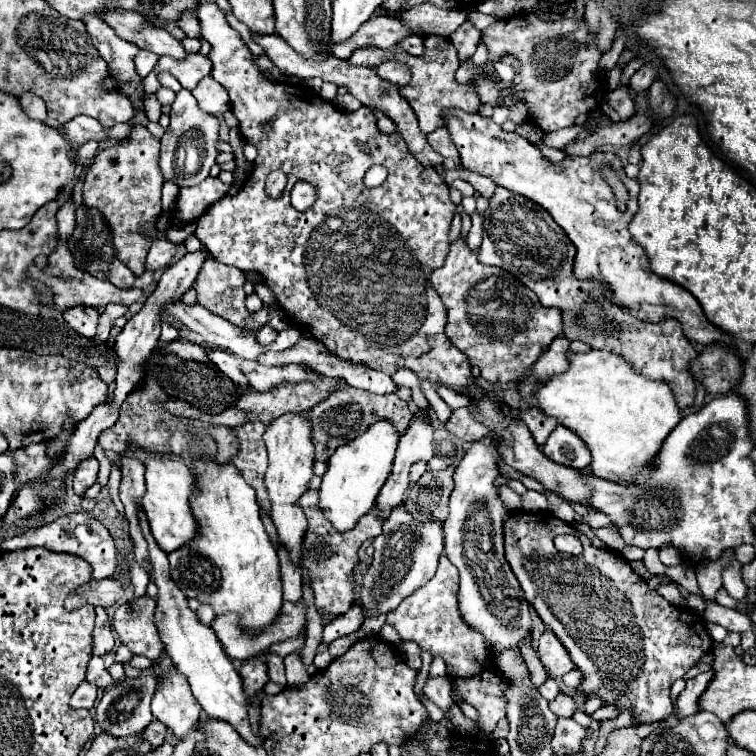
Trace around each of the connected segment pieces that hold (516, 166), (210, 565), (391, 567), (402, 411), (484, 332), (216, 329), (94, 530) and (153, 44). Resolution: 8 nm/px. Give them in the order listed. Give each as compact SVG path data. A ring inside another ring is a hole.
M449 108L443 112L445 128L449 130L459 154L461 166L483 176L489 176L497 186L507 188L515 194L521 194L535 204L543 206L553 220L567 232L569 240L577 248L575 256L575 276L577 278L597 278L607 284L611 292L611 300L619 306L639 310L641 320L663 320L663 318L677 318L683 326L687 338L695 340L697 344L721 344L721 346L735 346L733 338L711 324L699 302L689 294L685 288L659 278L653 274L649 266L649 258L639 246L629 230L629 220L637 214L637 196L639 196L639 182L637 178L627 178L621 166L621 160L615 152L593 152L591 156L567 156L559 166L551 164L541 150L531 144L527 138L505 132L499 124L491 118L481 114L469 114L457 108ZM609 164L611 170L619 176L623 186L629 192L629 200L625 210L619 210L619 202L603 176L603 166Z
M203 458L191 470L197 474L199 494L197 498L193 498L193 516L199 518L197 522L201 524L201 534L197 534L197 538L189 542L189 546L183 546L181 550L169 554L171 578L187 598L197 598L201 604L211 606L219 616L227 612L239 614L239 626L245 632L261 634L281 616L283 588L277 548L269 542L265 534L259 506L255 502L255 490L237 474L237 468L231 462L219 466L213 458Z
M401 504L395 510L391 510L389 518L383 522L383 532L373 540L373 548L375 548L373 564L363 578L363 590L359 596L365 616L377 612L387 614L389 610L399 606L401 598L409 596L413 590L423 586L435 574L437 560L445 548L443 522L439 520L419 522Z
M345 386L343 390L333 392L329 398L325 398L317 406L313 406L309 416L313 418L315 460L327 462L331 458L331 454L337 450L337 446L351 442L357 434L361 434L361 430L365 430L365 426L369 426L369 422L373 422L377 418L389 418L397 426L399 434L403 434L405 426L409 424L411 410L409 410L407 402L401 400L397 394L373 394L369 390Z
M465 238L451 242L445 264L433 270L431 282L447 310L447 338L469 358L471 366L481 370L481 376L487 382L517 382L521 374L549 348L553 338L561 334L561 310L541 306L539 298L535 298L535 294L509 272L481 264L477 260L477 250L471 250Z
M183 300L169 302L163 306L163 312L185 324L189 330L197 332L209 344L231 350L243 360L259 360L267 348L257 340L257 332L245 332L239 326L229 326L225 318L211 314L199 304L185 304Z
M87 512L61 516L51 524L29 528L27 532L19 536L9 536L5 540L5 546L1 548L3 550L25 550L25 548L35 548L35 546L43 546L53 552L67 552L67 554L85 558L93 566L93 578L107 578L107 576L113 576L117 570L117 548L115 548L113 536L97 518L87 516Z
M115 10L105 14L105 22L121 34L121 38L137 42L139 48L147 48L157 56L171 56L171 58L183 58L185 50L171 34L167 34L161 28L155 28L149 24L139 12L127 12L127 10Z

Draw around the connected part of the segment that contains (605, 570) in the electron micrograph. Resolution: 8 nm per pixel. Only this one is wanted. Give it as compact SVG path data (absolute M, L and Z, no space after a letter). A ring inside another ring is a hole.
M513 512L509 522L505 522L505 556L525 598L567 648L575 668L581 670L583 682L577 686L581 694L597 694L605 706L615 706L619 712L629 710L637 724L655 724L673 714L671 684L685 676L713 646L705 624L693 612L669 604L655 588L647 586L645 578L631 570L625 558L611 550L595 548L575 526L555 518L551 512ZM557 534L575 534L583 544L583 552L579 556L557 552L553 546Z

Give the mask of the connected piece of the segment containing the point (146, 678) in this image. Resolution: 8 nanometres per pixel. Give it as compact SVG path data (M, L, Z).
M149 668L143 670L141 678L127 678L123 684L117 684L115 688L107 690L97 706L97 724L101 726L103 732L111 734L111 736L133 736L133 734L141 734L151 722L153 722L153 714L149 710L149 702L153 698L153 690L155 690L155 678L153 674L149 674Z

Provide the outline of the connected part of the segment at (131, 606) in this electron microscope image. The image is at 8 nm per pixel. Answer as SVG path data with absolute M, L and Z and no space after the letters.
M143 596L119 606L113 614L113 628L121 642L133 652L151 660L161 654L161 638L155 626L155 600Z

